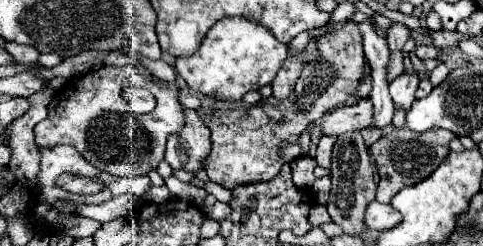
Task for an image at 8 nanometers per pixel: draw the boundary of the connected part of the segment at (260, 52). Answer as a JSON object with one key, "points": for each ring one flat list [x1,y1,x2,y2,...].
{"points":[[226,18,210,28,202,46,192,56,176,58,176,72,196,92,238,102,246,92,270,84,284,60,286,44,278,42,264,26,246,18]]}

